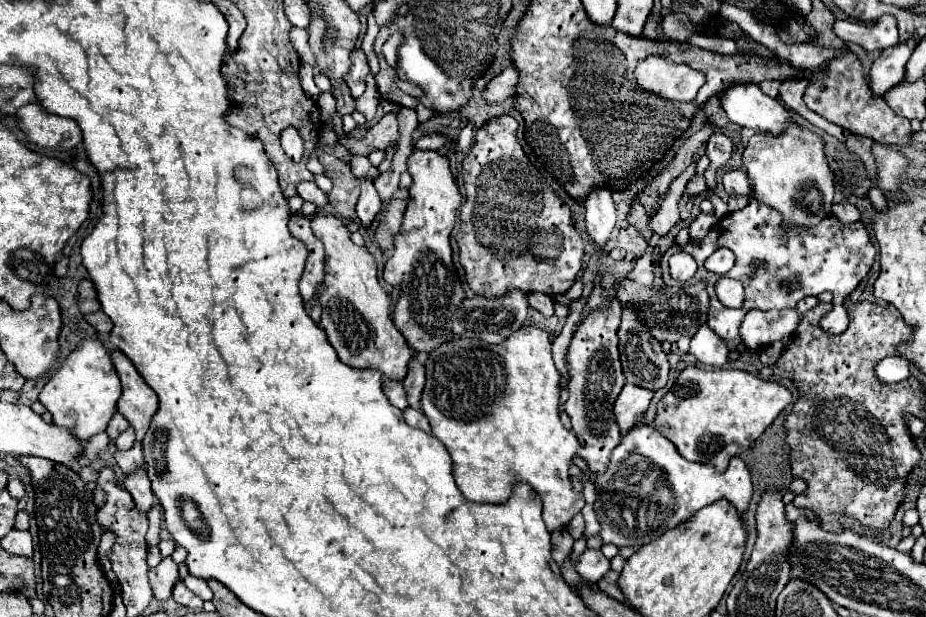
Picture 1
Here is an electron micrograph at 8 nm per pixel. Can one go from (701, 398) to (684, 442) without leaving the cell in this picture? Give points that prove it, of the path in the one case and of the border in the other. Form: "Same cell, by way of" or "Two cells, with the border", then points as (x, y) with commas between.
Same cell, by way of (693, 423)

